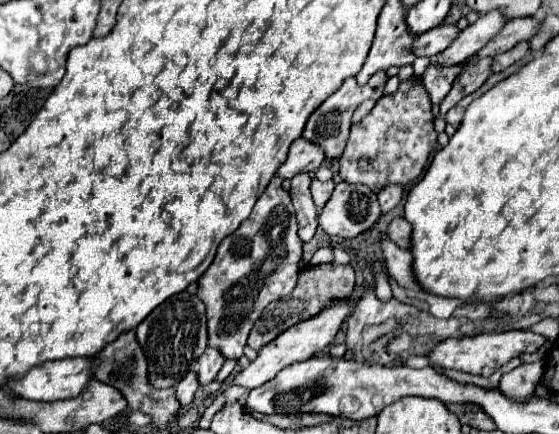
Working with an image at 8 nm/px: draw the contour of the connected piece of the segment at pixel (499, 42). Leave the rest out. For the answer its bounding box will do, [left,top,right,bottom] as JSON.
[476,17,540,57]

